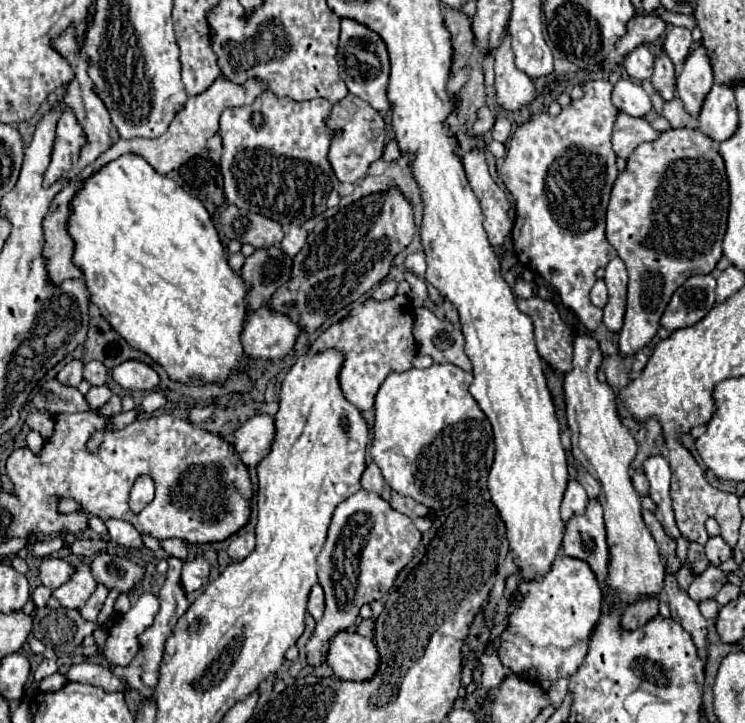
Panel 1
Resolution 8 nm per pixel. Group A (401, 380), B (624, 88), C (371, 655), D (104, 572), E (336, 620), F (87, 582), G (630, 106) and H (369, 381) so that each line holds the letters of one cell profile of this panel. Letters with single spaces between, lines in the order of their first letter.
A
B G
C
D
E
F
H

